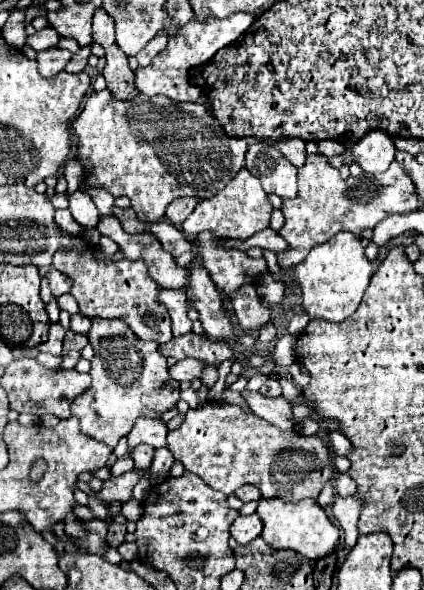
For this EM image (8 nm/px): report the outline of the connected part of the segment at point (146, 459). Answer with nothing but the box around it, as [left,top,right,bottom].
[130,444,154,470]

